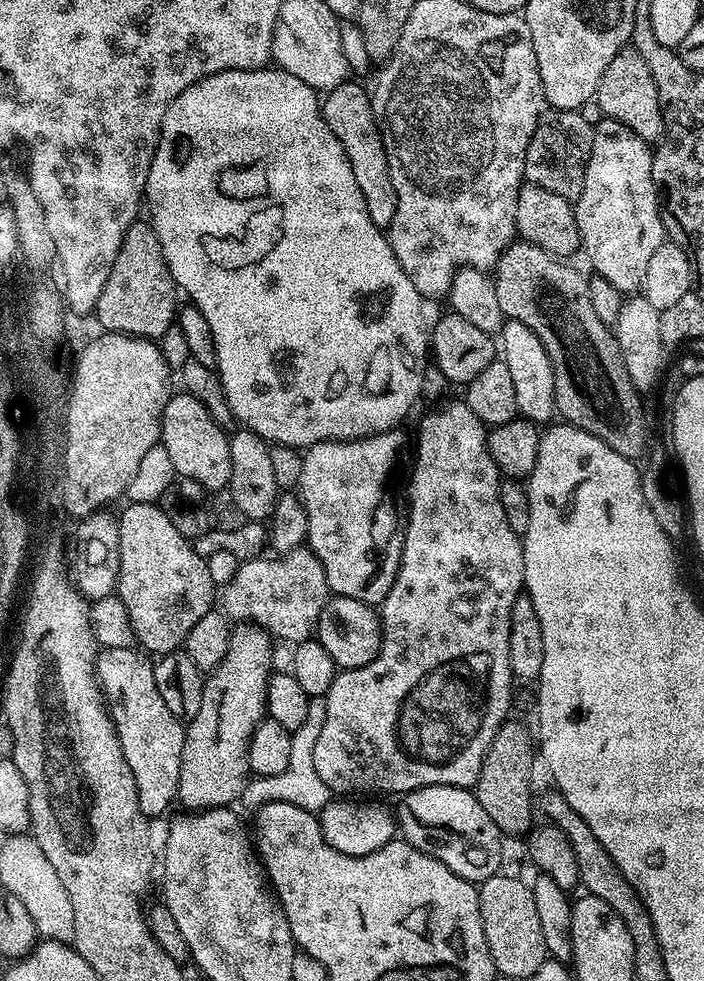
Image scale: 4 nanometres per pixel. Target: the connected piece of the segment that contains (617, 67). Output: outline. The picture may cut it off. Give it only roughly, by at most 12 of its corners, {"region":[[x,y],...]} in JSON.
{"region":[[636,48],[614,54],[594,104],[645,142],[661,139],[658,86]]}

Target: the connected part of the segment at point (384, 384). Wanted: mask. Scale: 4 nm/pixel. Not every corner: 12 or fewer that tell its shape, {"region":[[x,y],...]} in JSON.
{"region":[[317,89],[162,118],[146,212],[243,427],[399,425],[430,364]]}

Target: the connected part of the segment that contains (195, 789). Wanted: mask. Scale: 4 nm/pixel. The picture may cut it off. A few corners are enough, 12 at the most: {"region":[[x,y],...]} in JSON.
{"region":[[233,627],[187,721],[188,810],[235,805],[265,719],[273,637]]}

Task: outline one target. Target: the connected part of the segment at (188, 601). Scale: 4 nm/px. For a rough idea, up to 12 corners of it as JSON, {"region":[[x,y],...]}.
{"region":[[159,503],[118,516],[137,645],[177,651],[213,611],[207,559]]}

